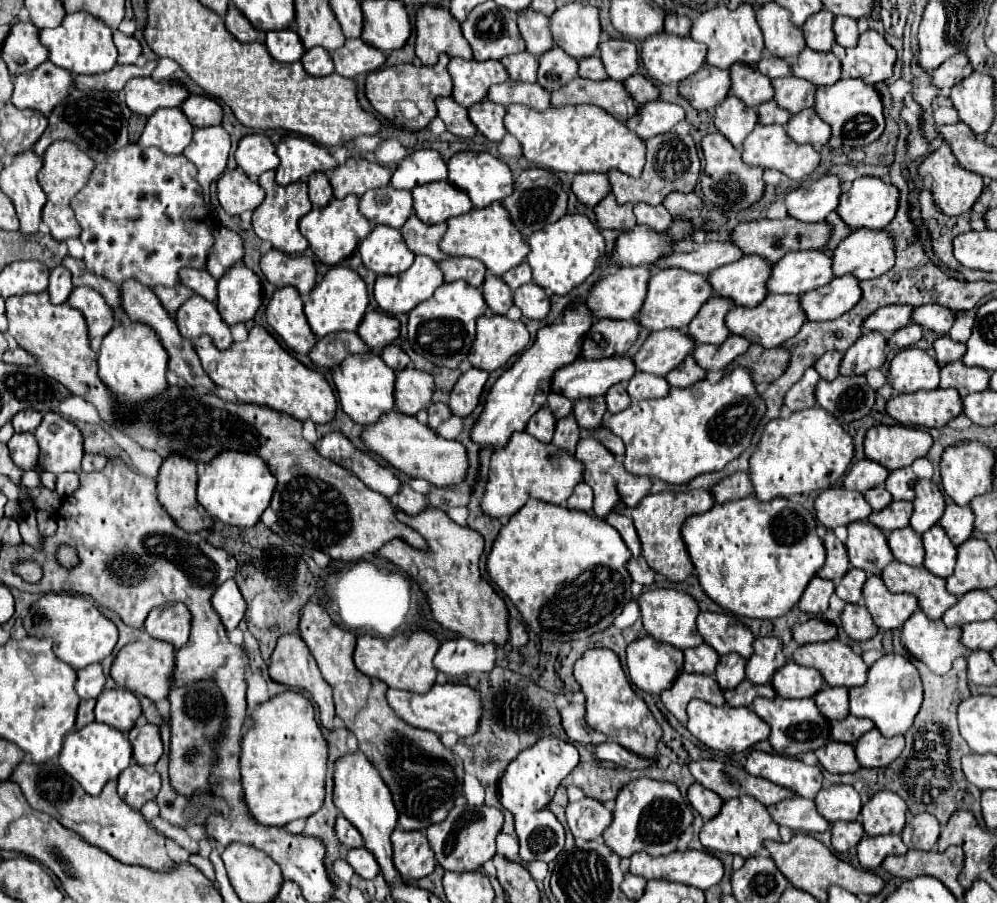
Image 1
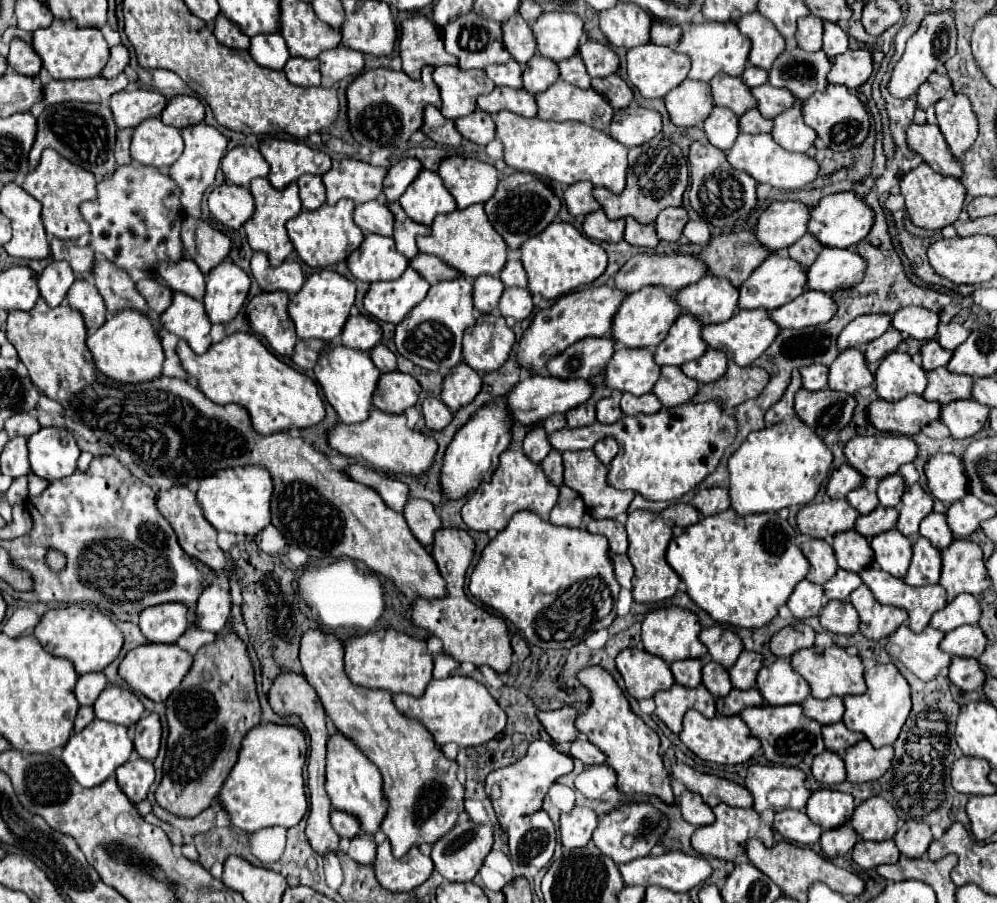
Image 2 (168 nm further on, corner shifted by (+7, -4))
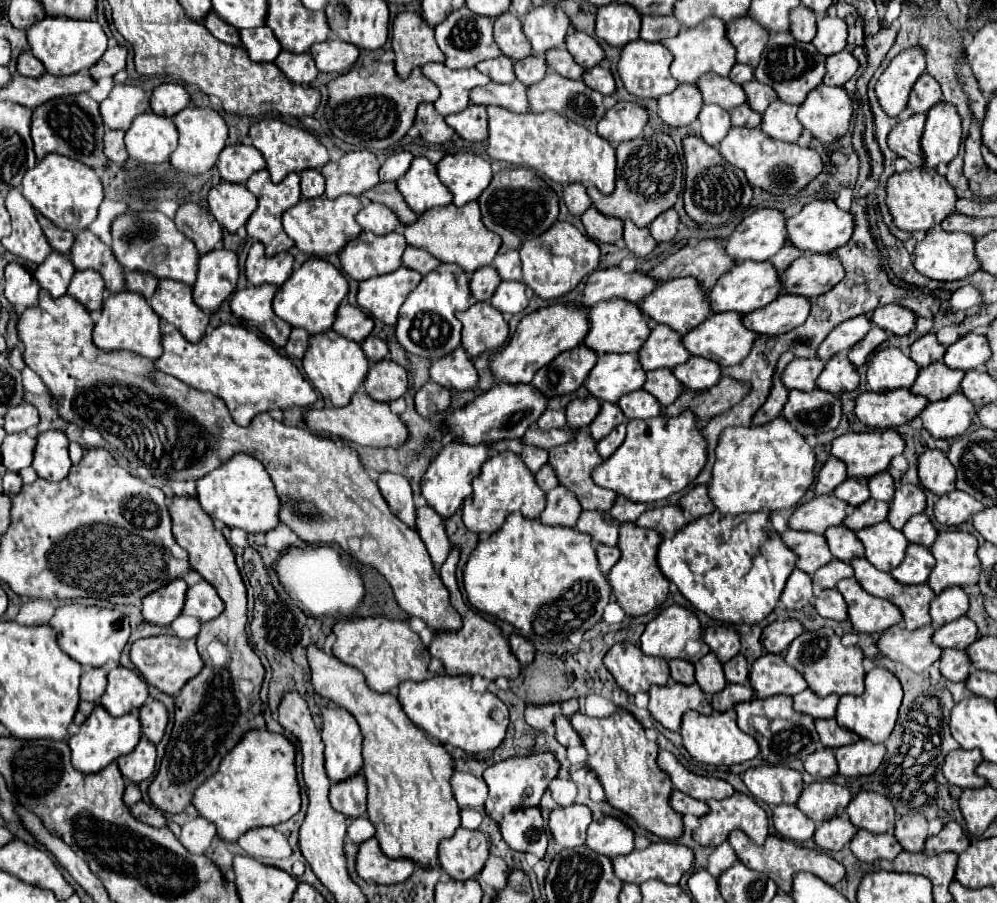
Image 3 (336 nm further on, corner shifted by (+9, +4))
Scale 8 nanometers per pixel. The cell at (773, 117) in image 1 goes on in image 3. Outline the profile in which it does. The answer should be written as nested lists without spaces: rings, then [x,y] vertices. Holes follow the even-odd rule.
[[[748,103],[732,109],[730,117],[732,117],[732,125],[742,125],[742,127],[758,127],[762,123],[762,115],[756,113]]]

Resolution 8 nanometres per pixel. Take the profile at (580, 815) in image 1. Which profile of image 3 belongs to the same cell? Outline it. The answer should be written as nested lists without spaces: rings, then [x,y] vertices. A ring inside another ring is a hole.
[[[570,805],[550,813],[550,831],[560,847],[572,849],[584,845],[586,829],[592,823],[592,813],[586,805]]]

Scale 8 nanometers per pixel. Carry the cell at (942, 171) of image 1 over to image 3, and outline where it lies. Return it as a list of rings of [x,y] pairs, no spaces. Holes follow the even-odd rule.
[[[916,167],[912,171],[894,173],[886,183],[886,203],[896,227],[902,231],[928,231],[956,211],[956,193],[952,185],[936,169]]]

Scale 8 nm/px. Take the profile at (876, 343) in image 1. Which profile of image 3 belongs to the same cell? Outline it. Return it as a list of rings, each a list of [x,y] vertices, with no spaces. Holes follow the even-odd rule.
[[[840,353],[826,363],[816,385],[824,391],[840,395],[844,391],[854,391],[860,385],[860,373],[850,363],[850,359],[844,353]]]

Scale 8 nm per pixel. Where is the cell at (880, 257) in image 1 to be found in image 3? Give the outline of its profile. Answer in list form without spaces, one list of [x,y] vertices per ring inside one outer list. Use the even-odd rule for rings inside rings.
[[[804,253],[780,273],[780,279],[784,281],[784,293],[818,297],[844,279],[844,265],[832,253]]]

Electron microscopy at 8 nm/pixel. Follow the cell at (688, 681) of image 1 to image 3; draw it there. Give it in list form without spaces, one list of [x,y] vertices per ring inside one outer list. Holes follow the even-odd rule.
[[[668,681],[666,685],[652,685],[648,695],[650,695],[648,705],[650,715],[672,731],[680,729],[682,715],[688,709],[694,709],[702,715],[712,713],[712,705],[708,703],[706,693],[696,683],[680,685],[676,681]]]

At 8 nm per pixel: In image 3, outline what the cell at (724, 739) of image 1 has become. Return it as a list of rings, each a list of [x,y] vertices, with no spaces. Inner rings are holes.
[[[728,709],[724,713],[714,711],[712,715],[700,715],[698,711],[686,711],[682,717],[680,735],[682,735],[682,743],[684,743],[686,751],[700,763],[736,765],[736,763],[744,763],[748,759],[754,759],[758,755],[756,739],[748,737],[736,725],[736,711],[734,709]]]

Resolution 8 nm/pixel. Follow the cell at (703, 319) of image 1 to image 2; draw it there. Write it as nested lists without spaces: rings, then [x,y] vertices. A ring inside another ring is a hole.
[[[682,315],[670,327],[666,339],[654,351],[656,365],[674,365],[680,367],[688,361],[694,361],[704,355],[706,343],[700,337],[702,325],[690,315]]]

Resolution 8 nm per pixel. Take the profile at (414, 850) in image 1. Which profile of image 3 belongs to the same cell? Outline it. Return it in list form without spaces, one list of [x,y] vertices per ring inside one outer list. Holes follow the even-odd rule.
[[[376,837],[364,841],[358,849],[356,871],[364,881],[380,883],[380,885],[394,885],[404,883],[418,865],[410,859],[390,859],[382,853]]]

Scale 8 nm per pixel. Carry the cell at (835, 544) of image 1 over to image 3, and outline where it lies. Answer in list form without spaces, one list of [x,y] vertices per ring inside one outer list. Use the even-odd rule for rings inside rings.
[[[788,529],[786,533],[782,533],[782,539],[798,555],[796,567],[808,575],[814,575],[816,569],[824,567],[832,559],[824,535]]]

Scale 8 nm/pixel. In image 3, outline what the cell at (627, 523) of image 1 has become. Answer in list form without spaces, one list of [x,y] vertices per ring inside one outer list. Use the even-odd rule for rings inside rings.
[[[582,511],[576,529],[582,531],[582,533],[590,533],[594,543],[616,545],[618,533],[620,533],[620,523],[616,519],[612,519],[608,513]]]

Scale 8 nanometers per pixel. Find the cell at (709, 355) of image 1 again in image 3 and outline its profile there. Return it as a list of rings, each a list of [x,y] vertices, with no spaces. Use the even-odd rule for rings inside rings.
[[[690,357],[686,363],[678,365],[674,369],[674,375],[680,379],[682,385],[686,385],[688,389],[710,389],[712,385],[718,383],[722,369],[720,365],[716,365],[716,361],[712,359],[704,359],[704,357]]]

